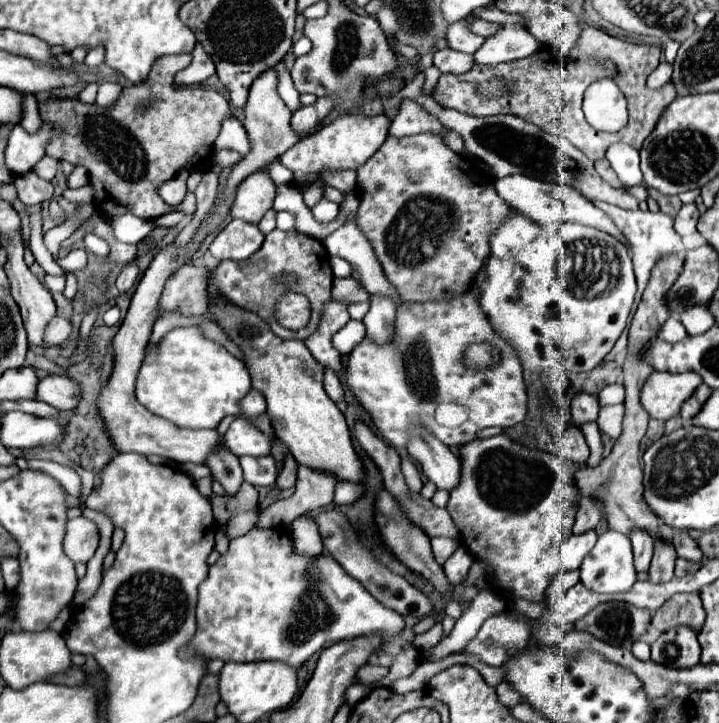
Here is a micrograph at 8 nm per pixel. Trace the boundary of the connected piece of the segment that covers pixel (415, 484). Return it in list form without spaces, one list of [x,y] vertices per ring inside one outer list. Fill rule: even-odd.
[[[405,456],[401,462],[403,462],[403,476],[405,476],[405,482],[409,484],[411,492],[419,492],[419,490],[421,490],[421,486],[423,486],[419,468],[413,464],[411,456]]]

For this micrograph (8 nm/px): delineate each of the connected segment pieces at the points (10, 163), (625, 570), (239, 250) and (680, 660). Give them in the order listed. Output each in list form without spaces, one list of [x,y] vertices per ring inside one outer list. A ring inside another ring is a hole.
[[[19,124],[13,126],[7,148],[5,148],[5,162],[7,168],[15,176],[27,174],[43,156],[45,156],[45,144],[51,138],[51,126],[45,124],[41,132],[27,134]]]
[[[605,530],[599,536],[595,548],[581,564],[581,584],[597,594],[621,594],[629,592],[635,582],[637,582],[637,572],[633,566],[633,550],[629,536],[623,536],[621,532],[615,530]]]
[[[231,220],[211,242],[209,250],[217,260],[247,260],[255,254],[265,236],[257,228],[257,224],[249,224],[245,220]]]
[[[689,626],[673,628],[651,644],[651,660],[671,668],[693,668],[701,660],[697,634]]]

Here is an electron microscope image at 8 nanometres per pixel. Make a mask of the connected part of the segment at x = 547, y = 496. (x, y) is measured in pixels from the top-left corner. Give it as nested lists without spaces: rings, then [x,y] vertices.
[[[505,434],[485,440],[477,438],[465,444],[461,448],[461,464],[461,482],[451,490],[447,510],[465,536],[475,536],[463,538],[463,546],[467,546],[473,558],[489,560],[495,566],[489,582],[497,594],[513,594],[531,602],[543,602],[545,590],[559,572],[559,550],[569,540],[569,530],[575,522],[575,502],[579,498],[573,482],[575,464],[567,462],[563,456],[515,444]]]

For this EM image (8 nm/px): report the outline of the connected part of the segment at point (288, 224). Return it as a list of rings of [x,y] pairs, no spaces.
[[[277,212],[277,228],[279,230],[295,230],[295,216],[289,212]]]

